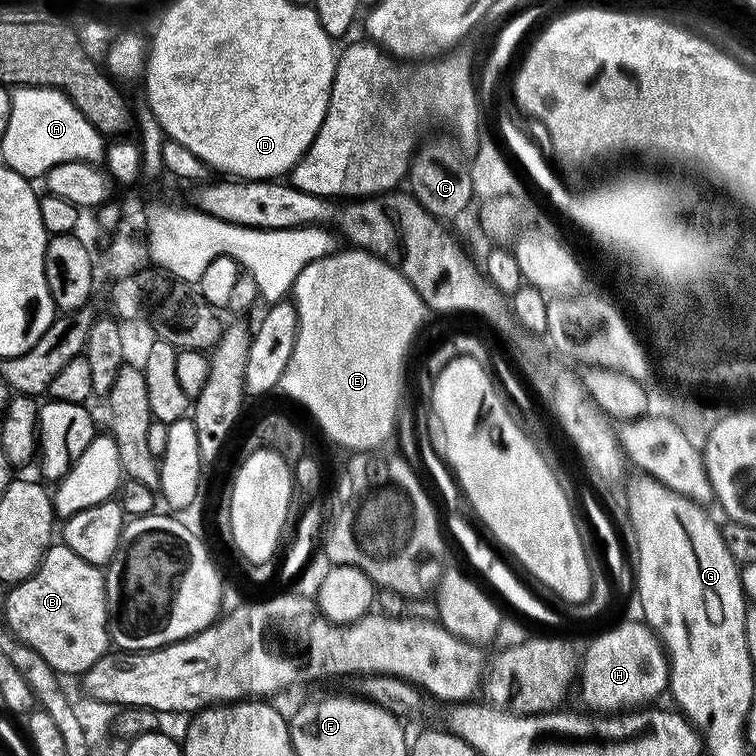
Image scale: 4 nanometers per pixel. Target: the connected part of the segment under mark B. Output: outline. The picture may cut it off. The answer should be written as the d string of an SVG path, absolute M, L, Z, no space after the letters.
M62 542L49 545L36 572L20 584L13 585L4 602L3 621L9 631L35 650L59 675L83 674L93 667L110 648L108 638L108 603L104 601L104 572L95 564L88 564L74 550Z

